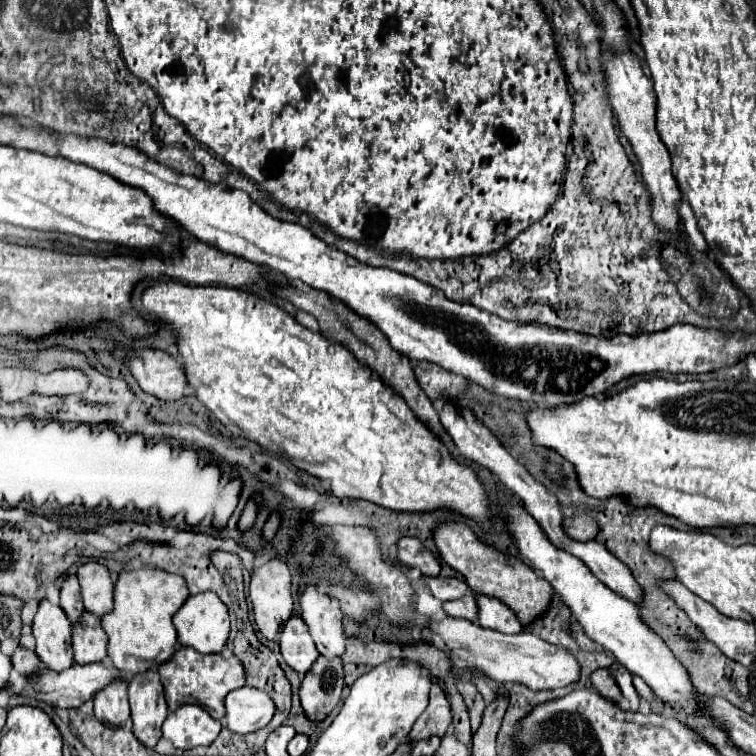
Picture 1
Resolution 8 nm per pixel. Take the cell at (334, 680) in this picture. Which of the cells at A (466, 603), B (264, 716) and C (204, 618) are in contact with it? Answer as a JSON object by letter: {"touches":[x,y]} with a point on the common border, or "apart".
{"A":"apart","B":"apart","C":"apart"}

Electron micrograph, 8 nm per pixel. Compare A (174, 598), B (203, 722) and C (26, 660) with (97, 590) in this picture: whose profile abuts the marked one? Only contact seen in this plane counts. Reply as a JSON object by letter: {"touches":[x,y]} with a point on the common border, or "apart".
{"A":{"touches":[113,599]},"B":"apart","C":"apart"}

